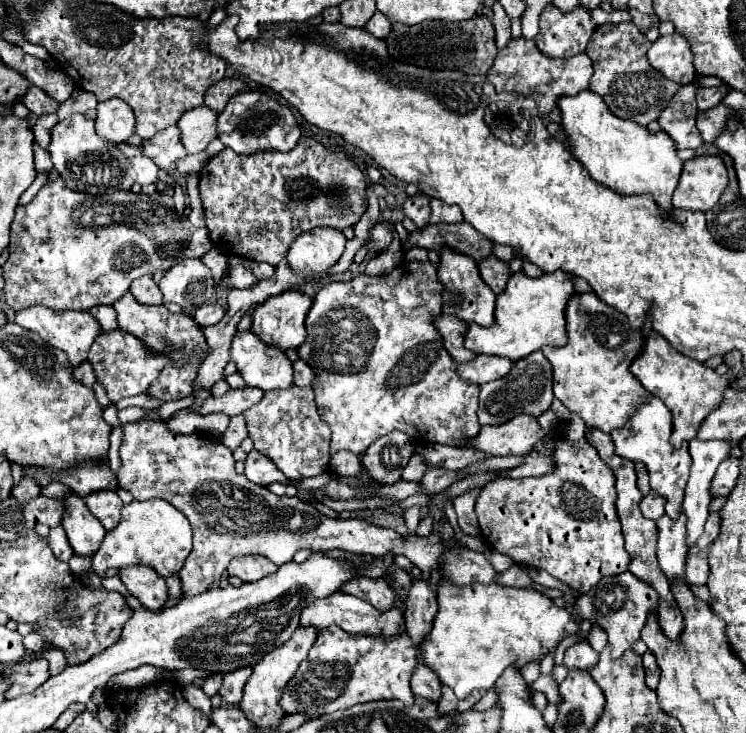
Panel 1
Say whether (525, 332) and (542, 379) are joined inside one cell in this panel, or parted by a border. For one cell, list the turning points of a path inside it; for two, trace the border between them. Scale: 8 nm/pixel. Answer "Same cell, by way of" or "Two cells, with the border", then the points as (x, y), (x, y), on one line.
Two cells, with the border (517, 361), (521, 360), (522, 358), (525, 358), (526, 356), (529, 356), (530, 354), (532, 354), (532, 352), (537, 352), (538, 350), (541, 350)

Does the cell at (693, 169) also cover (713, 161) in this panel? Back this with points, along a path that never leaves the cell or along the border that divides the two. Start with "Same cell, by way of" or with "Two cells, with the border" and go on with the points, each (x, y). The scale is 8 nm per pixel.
Same cell, by way of (703, 165)

